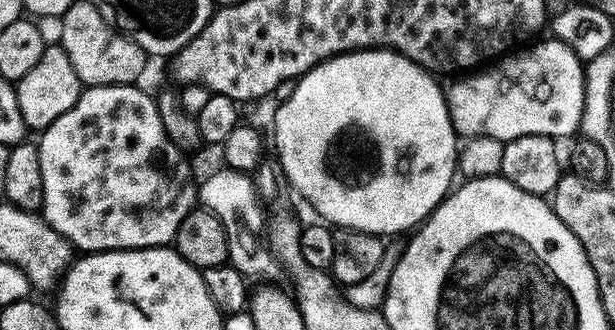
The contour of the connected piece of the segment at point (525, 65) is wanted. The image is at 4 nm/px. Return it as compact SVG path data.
M551 41L524 48L529 50L521 49L519 52L509 53L501 57L491 68L469 73L461 77L464 78L461 82L447 87L448 114L452 118L452 129L457 135L465 139L496 138L502 143L531 134L545 134L553 140L561 140L560 138L566 137L567 134L575 135L584 111L584 66L565 42Z

